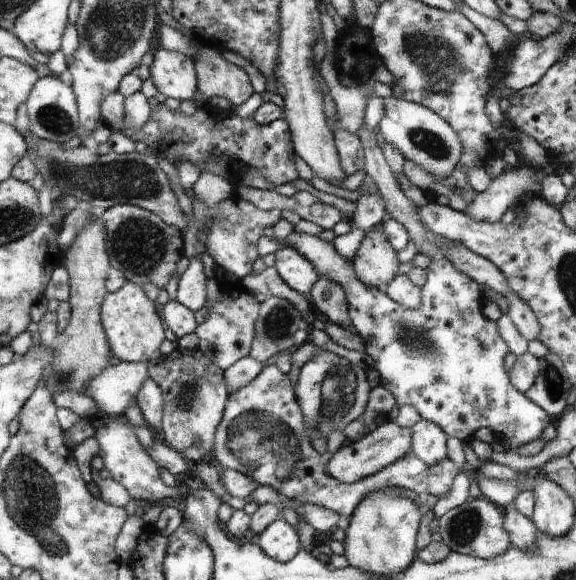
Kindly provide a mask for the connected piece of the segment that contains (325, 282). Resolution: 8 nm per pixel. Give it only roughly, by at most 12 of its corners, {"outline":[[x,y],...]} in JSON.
{"outline":[[320,275],[311,291],[317,314],[350,331],[340,284]]}

